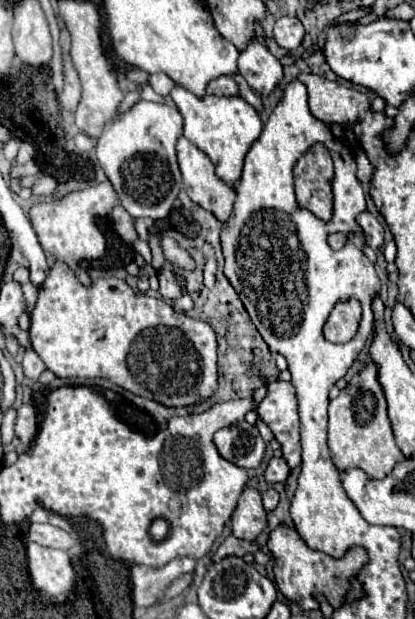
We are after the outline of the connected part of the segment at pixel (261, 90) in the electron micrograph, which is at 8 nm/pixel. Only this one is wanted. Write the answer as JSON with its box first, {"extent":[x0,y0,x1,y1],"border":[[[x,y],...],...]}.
{"extent":[239,39,283,95],"border":[[[251,39],[245,47],[245,51],[239,53],[239,73],[245,77],[251,89],[255,89],[259,95],[269,95],[275,85],[283,79],[283,67],[279,59],[275,59],[265,45],[261,45],[257,39]]]}

